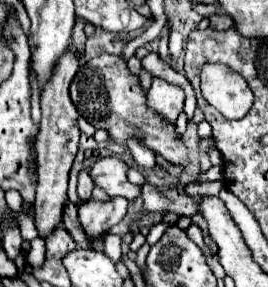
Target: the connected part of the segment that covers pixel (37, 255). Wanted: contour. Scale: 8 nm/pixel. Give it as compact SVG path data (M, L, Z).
M35 238L31 242L31 250L27 254L27 262L31 264L31 268L41 268L45 260L45 241L41 238Z

